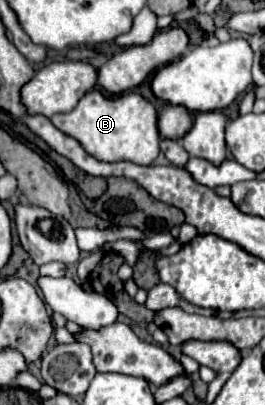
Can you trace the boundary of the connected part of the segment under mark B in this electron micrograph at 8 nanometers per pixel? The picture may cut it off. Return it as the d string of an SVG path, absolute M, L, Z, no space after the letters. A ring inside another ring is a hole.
M92 90L86 94L72 112L54 114L52 124L60 128L64 134L70 134L86 146L88 154L104 162L118 162L128 160L134 164L148 166L156 160L160 148L160 134L158 134L158 116L154 106L136 92L122 94L116 98L106 98L100 90Z

